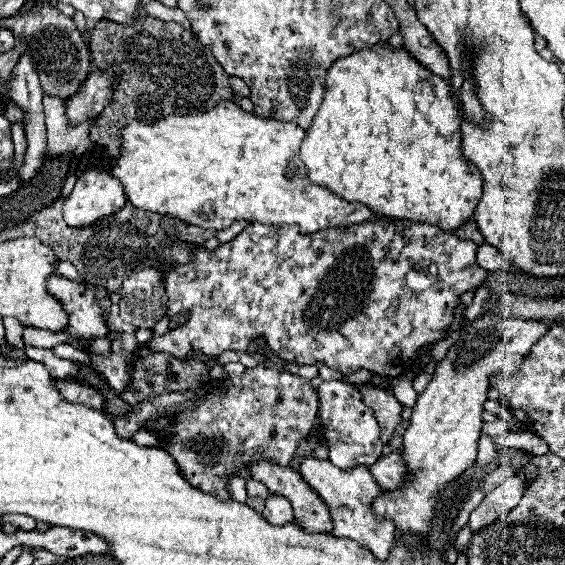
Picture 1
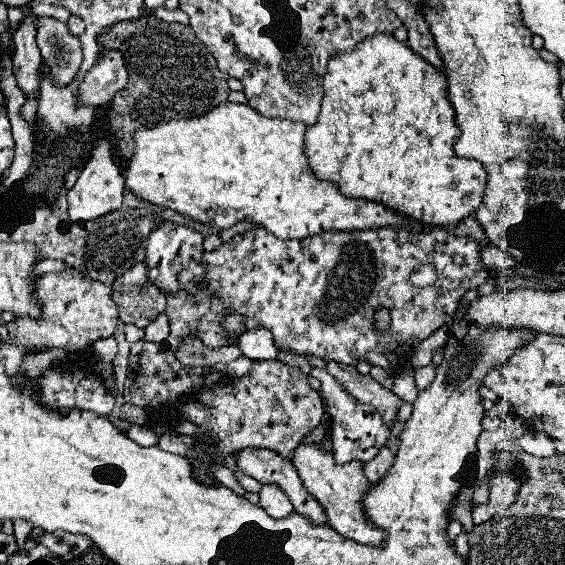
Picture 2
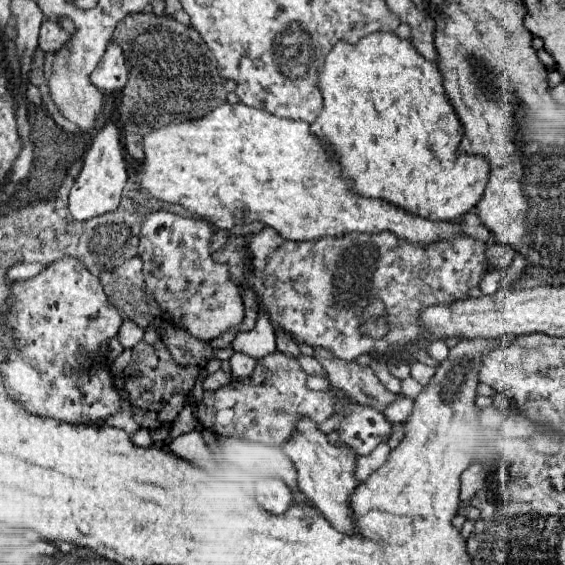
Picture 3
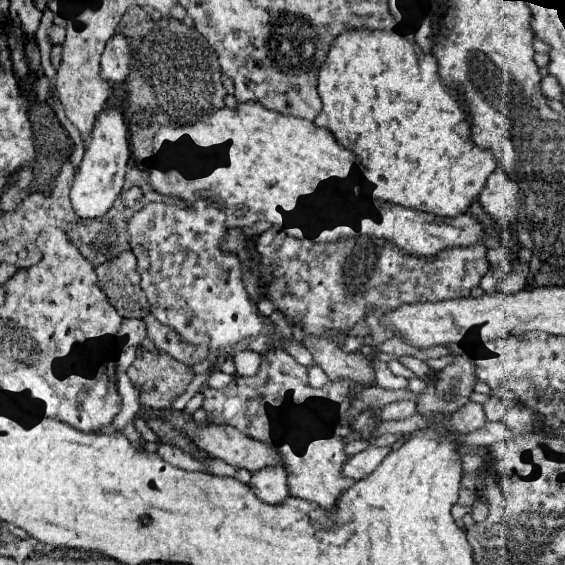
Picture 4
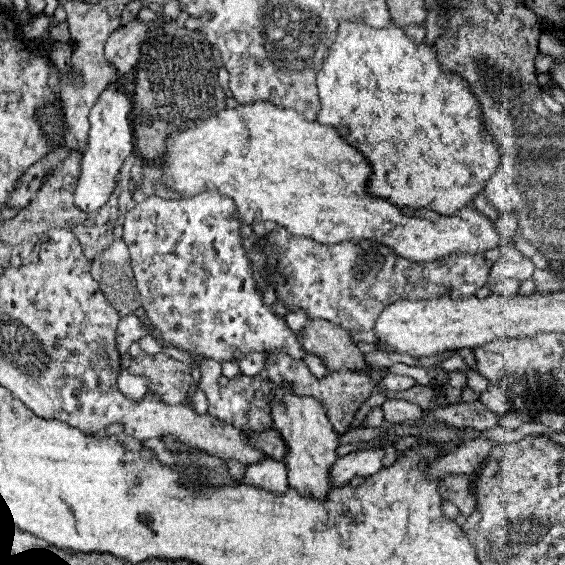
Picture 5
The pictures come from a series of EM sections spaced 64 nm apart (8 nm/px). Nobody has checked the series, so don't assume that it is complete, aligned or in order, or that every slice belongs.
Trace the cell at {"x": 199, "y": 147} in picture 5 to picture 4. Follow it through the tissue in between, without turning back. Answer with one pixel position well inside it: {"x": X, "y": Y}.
{"x": 257, "y": 166}

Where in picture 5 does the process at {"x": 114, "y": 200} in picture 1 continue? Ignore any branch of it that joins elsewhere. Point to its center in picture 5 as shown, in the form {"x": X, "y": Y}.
{"x": 111, "y": 140}

